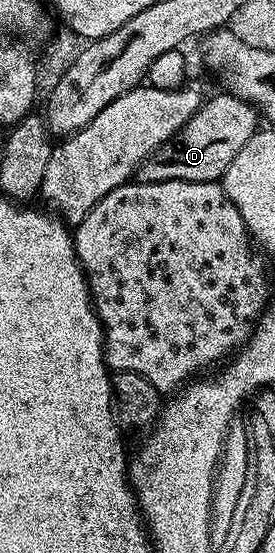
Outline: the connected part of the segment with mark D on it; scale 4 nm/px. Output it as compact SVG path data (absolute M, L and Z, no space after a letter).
M223 91L217 92L217 97L212 97L203 102L191 119L177 130L164 145L153 149L143 161L140 162L134 173L135 180L141 181L214 181L219 182L224 172L234 163L234 155L246 147L248 140L258 132L258 114L252 106L237 97L230 96Z

